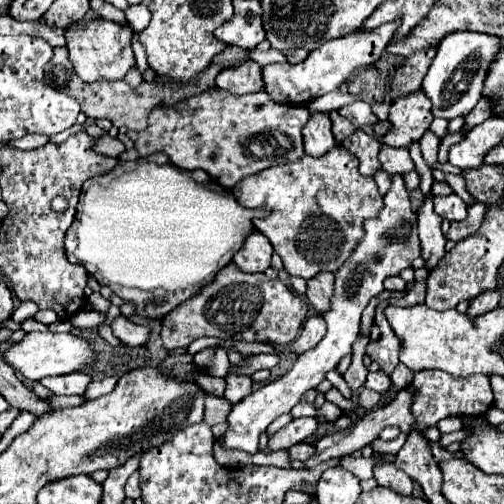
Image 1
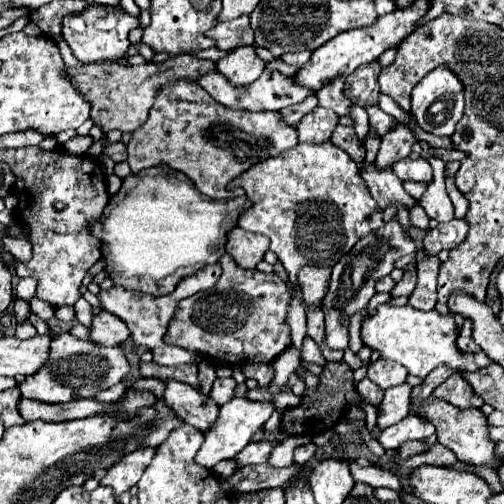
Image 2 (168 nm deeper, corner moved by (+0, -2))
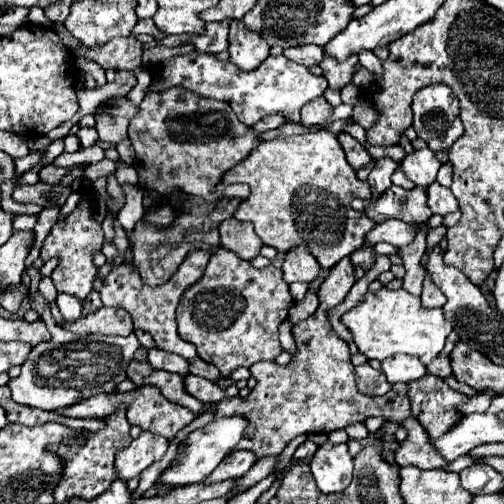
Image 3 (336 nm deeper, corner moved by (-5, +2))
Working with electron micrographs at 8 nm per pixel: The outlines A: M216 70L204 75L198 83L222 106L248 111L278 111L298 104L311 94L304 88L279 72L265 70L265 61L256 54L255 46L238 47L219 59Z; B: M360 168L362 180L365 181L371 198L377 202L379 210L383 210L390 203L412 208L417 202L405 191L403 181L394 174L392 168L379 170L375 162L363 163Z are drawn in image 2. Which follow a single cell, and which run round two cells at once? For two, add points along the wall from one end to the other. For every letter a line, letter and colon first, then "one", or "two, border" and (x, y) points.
A: two, border (264, 69), (252, 82), (244, 86), (233, 86), (216, 70)
B: one

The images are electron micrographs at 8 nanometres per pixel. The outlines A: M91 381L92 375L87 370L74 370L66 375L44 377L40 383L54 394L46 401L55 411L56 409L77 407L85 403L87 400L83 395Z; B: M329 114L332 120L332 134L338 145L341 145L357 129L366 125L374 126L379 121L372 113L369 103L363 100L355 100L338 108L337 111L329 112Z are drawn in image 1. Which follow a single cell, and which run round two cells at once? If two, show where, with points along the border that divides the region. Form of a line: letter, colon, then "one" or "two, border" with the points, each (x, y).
A: two, border (54, 395), (79, 394), (82, 396)
B: two, border (336, 111), (347, 119), (357, 128)

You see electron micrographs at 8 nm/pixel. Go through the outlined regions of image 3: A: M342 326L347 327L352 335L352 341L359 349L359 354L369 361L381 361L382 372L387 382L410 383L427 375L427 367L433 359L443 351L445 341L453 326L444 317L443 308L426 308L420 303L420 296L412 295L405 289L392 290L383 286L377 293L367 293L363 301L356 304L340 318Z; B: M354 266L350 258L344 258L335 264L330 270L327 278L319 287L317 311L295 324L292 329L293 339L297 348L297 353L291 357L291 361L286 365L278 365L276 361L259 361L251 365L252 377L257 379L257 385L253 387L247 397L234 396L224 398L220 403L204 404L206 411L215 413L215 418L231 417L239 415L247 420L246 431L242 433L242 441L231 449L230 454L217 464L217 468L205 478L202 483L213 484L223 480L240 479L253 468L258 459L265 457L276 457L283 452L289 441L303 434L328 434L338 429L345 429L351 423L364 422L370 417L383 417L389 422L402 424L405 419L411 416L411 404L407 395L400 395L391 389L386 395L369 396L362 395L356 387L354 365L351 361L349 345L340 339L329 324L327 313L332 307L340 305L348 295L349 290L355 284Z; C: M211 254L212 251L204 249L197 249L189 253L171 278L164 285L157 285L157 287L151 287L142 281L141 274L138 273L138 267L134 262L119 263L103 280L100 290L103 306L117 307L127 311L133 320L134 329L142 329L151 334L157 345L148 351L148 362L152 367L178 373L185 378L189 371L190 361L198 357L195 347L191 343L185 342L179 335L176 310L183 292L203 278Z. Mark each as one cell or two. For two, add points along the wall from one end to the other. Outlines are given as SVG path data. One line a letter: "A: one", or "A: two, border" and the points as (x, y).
A: two, border (381, 361), (389, 355), (405, 353), (413, 354), (425, 366)
B: two, border (231, 452), (241, 449), (250, 450), (256, 459)
C: two, border (155, 346), (180, 354), (189, 362)

